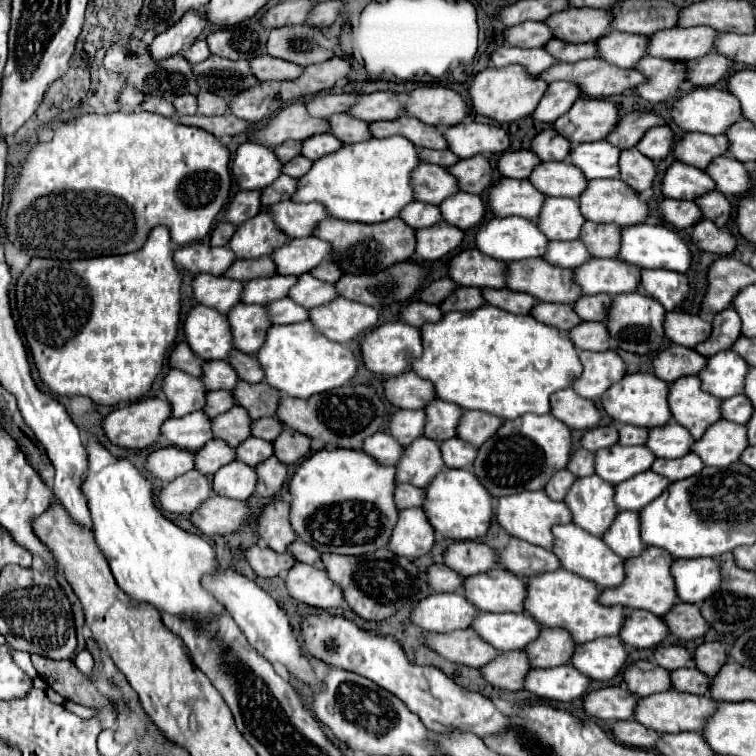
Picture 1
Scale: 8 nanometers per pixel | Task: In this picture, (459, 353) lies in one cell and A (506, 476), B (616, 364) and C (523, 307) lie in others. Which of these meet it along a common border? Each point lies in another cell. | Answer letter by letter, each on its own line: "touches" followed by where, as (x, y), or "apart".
A: touches (527, 413)
B: touches (582, 369)
C: touches (506, 310)

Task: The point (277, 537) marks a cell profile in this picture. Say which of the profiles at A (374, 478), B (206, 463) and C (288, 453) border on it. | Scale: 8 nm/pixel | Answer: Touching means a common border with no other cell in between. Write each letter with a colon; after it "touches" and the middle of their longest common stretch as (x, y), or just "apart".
A: touches (290, 522)
B: apart
C: apart

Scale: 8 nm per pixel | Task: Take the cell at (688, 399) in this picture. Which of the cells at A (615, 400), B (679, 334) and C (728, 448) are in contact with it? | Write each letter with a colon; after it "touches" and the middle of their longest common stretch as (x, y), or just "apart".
A: touches (668, 402)
B: apart
C: touches (708, 427)

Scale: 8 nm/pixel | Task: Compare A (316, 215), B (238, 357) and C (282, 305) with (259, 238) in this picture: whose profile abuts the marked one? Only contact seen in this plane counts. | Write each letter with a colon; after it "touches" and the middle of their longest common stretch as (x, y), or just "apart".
A: touches (276, 223)
B: apart
C: apart

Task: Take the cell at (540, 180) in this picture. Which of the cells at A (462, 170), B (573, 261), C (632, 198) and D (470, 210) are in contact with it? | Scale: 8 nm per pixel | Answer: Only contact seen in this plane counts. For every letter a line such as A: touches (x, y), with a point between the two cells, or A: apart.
A: apart
B: apart
C: touches (584, 190)
D: apart

